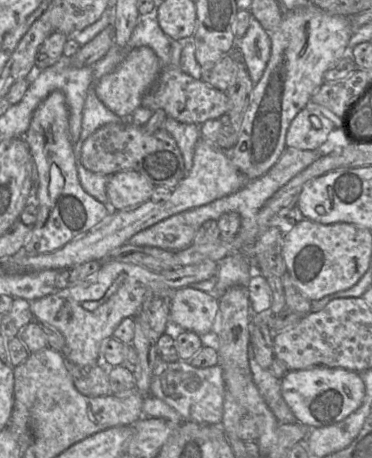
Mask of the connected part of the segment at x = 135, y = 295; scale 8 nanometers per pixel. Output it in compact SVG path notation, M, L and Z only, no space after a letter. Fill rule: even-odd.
M210 260L161 273L135 264L110 261L83 282L29 301L29 305L37 322L54 327L64 336L64 358L89 369L96 365L102 343L112 337L123 319L135 316L142 303L154 292L188 287L215 277L217 271L218 262Z

